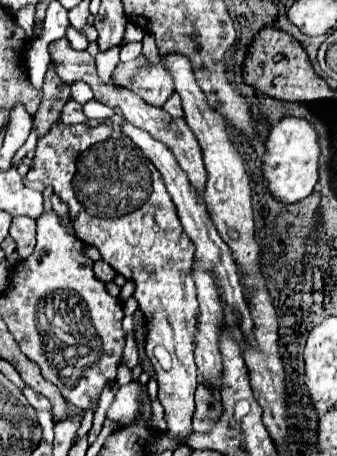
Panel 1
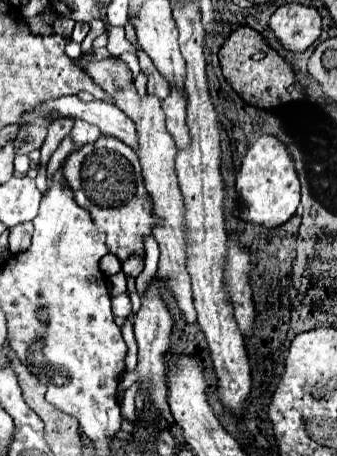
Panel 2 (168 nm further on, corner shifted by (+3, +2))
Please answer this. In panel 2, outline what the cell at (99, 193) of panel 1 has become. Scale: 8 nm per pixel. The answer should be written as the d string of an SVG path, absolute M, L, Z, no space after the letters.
M99 136L81 152L71 152L61 170L73 190L75 202L93 216L93 224L107 234L107 248L121 262L131 256L145 256L145 238L153 234L161 218L153 212L153 200L145 190L139 156L133 148L113 136Z

